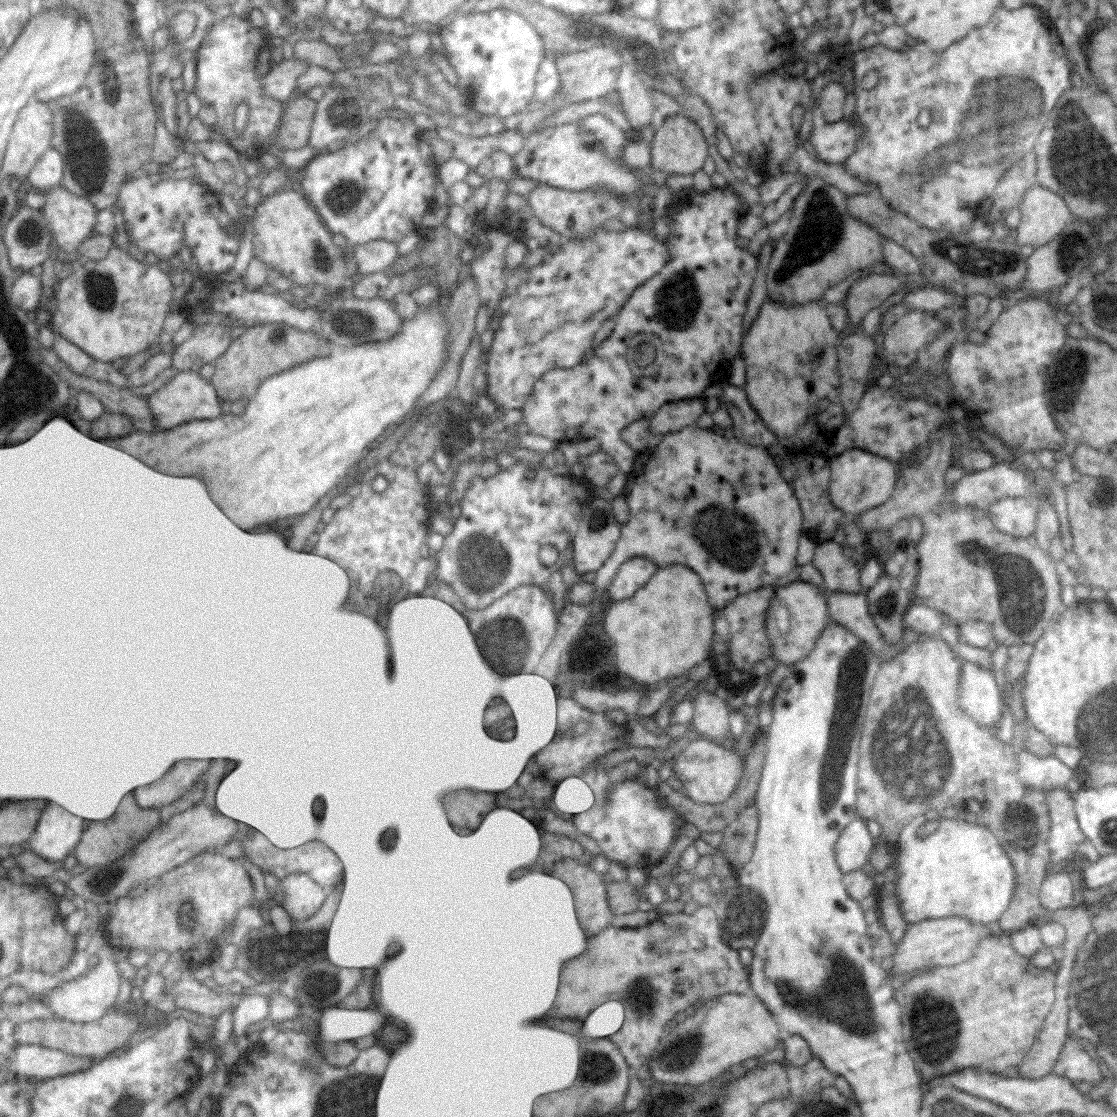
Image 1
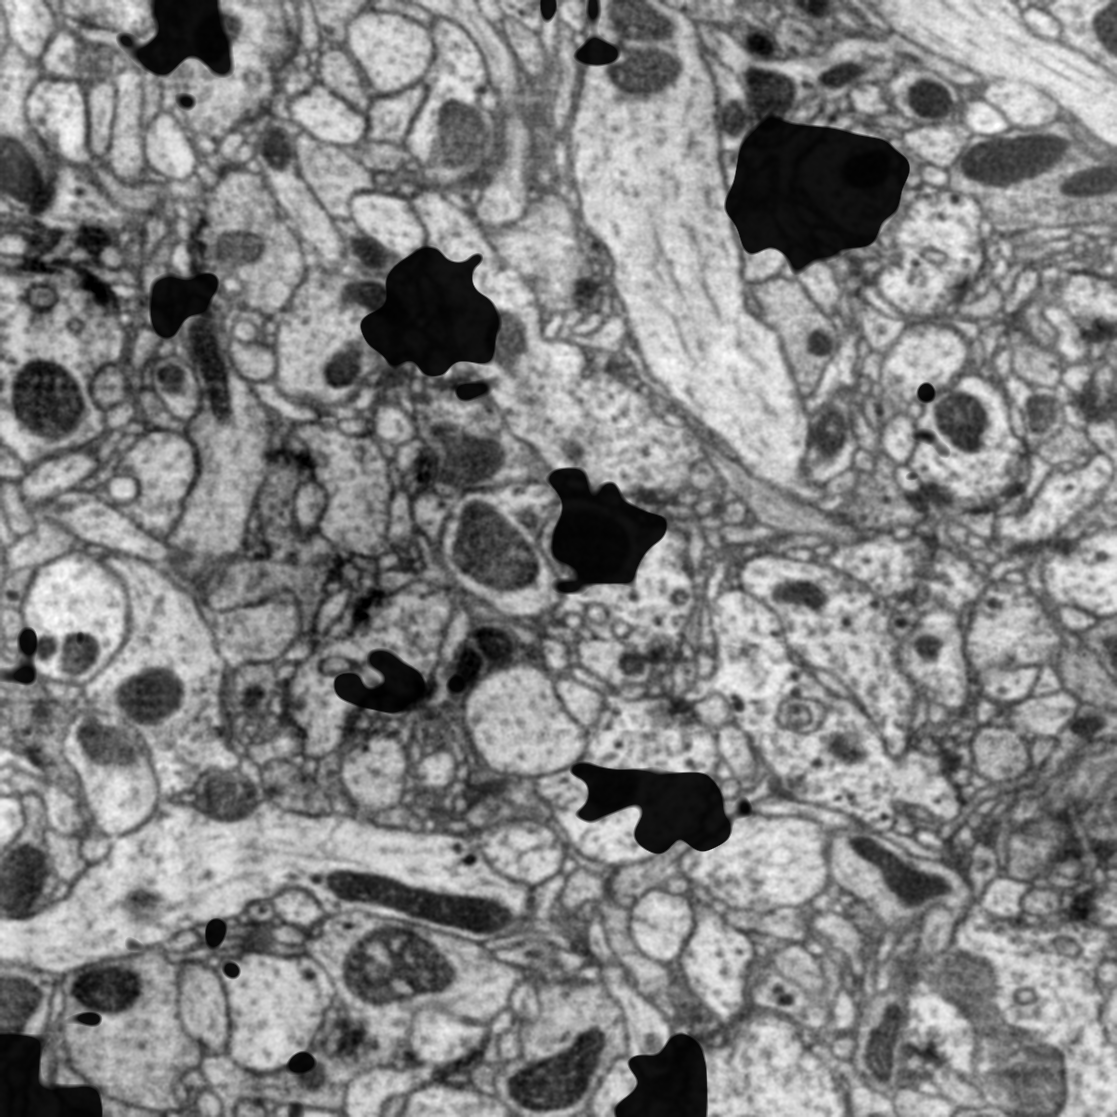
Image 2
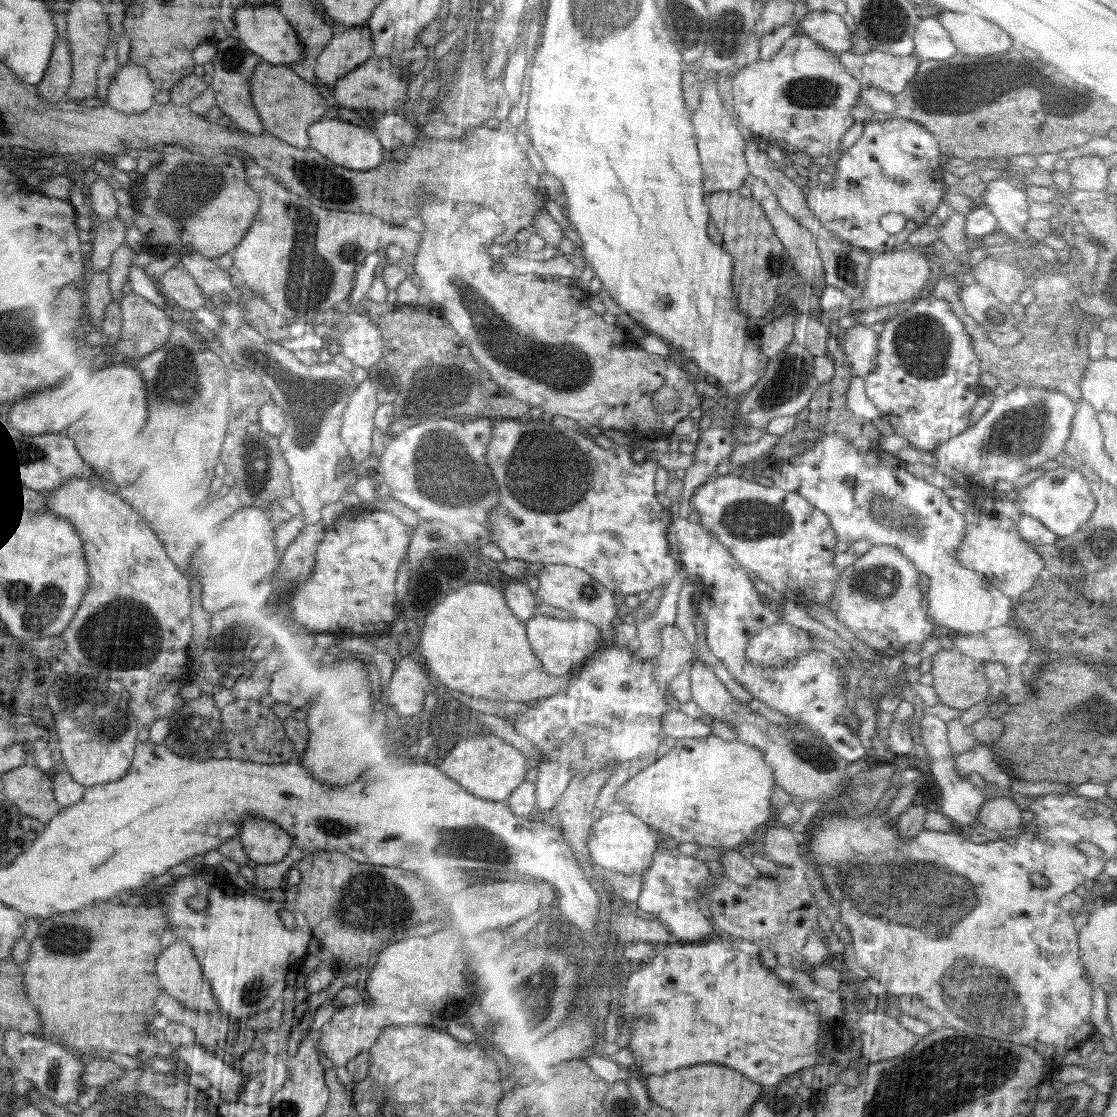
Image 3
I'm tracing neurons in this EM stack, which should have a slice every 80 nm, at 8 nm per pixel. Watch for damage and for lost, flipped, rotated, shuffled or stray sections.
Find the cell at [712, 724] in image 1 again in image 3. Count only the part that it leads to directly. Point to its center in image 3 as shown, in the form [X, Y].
[406, 692]

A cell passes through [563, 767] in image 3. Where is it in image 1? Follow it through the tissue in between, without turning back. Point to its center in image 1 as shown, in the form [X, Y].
[840, 574]

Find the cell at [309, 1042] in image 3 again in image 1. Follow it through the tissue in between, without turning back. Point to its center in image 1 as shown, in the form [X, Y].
[1105, 815]

